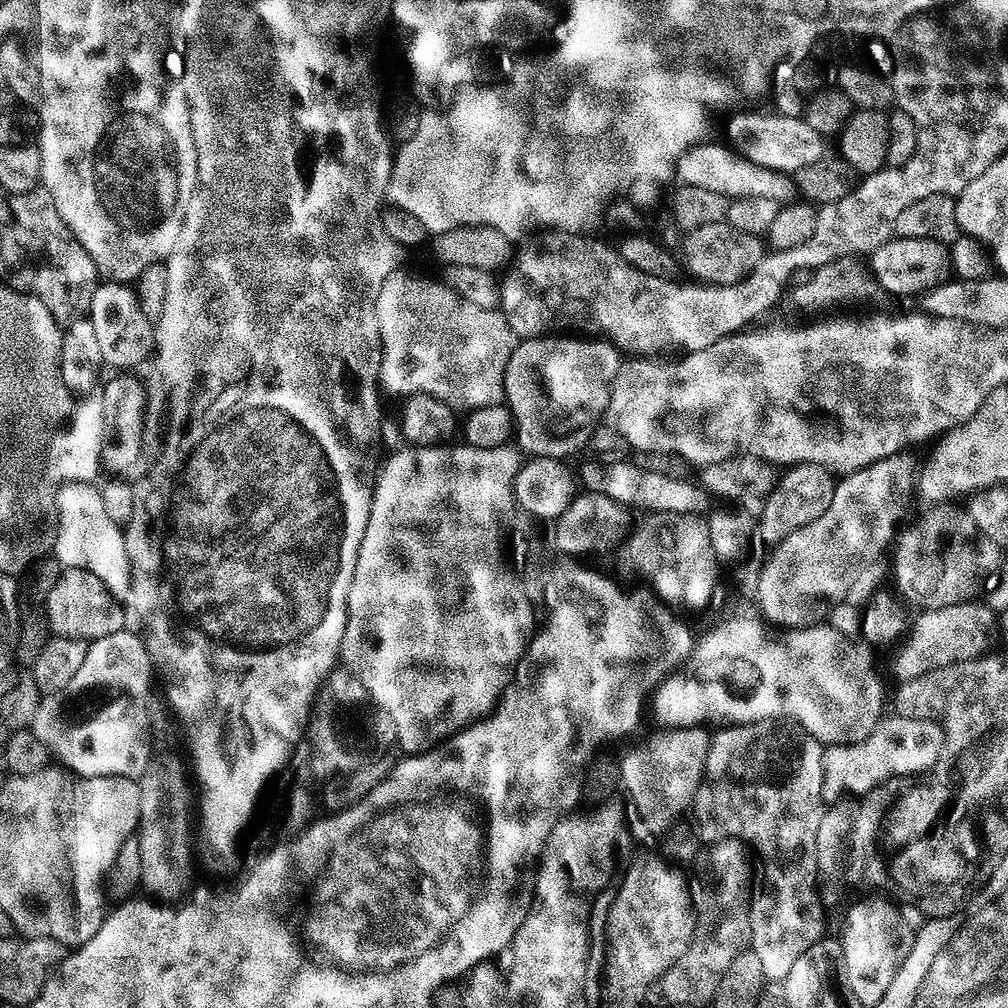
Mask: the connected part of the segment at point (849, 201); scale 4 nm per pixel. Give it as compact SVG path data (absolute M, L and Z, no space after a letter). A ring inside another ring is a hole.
M885 166L879 172L863 177L860 185L853 187L847 196L838 198L838 202L825 204L817 211L816 225L811 242L813 249L828 248L829 255L871 254L880 244L886 243L893 235L892 224L914 202L932 196L932 188L940 188L940 184L924 184L924 180L916 180L916 172L904 172L900 176L900 168Z

